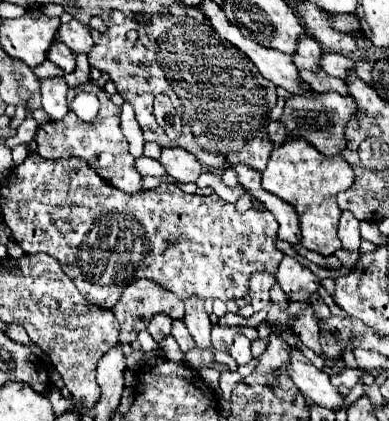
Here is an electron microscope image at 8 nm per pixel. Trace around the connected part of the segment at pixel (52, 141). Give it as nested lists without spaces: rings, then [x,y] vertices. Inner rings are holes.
[[[87,83],[87,85],[79,85],[69,89],[67,93],[67,101],[71,103],[75,99],[75,89],[81,91],[91,91],[97,95],[97,99],[101,101],[99,113],[93,121],[81,121],[71,109],[69,113],[61,119],[61,121],[49,121],[45,125],[41,125],[35,133],[35,141],[37,141],[37,153],[43,159],[85,159],[87,163],[91,163],[91,167],[97,171],[97,175],[101,179],[105,179],[107,183],[111,183],[113,187],[125,191],[125,193],[137,193],[141,191],[141,175],[135,169],[135,159],[129,153],[129,143],[127,137],[121,133],[121,107],[113,105],[109,95],[99,89],[95,83]]]

